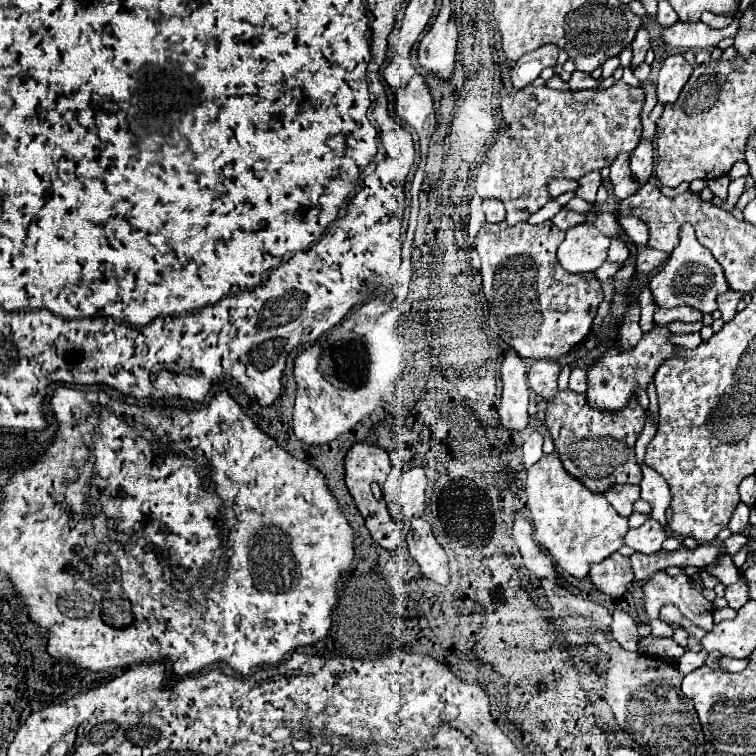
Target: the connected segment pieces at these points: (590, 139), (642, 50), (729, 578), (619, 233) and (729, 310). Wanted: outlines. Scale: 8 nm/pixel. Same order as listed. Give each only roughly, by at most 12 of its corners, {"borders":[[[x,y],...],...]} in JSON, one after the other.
{"borders":[[[525,87],[475,193],[507,223],[641,141],[641,87]],[[639,29],[631,49],[631,67],[637,67],[645,61],[649,51],[649,33]],[[729,555],[703,567],[723,585],[739,581],[739,571]],[[597,215],[595,225],[607,237],[623,241],[625,231],[615,215]],[[735,291],[717,295],[723,321],[735,317],[739,299]]]}

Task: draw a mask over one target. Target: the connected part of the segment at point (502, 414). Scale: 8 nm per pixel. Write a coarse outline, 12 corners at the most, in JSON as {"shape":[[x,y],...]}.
{"shape":[[507,347],[501,361],[499,421],[529,425],[527,363]]}

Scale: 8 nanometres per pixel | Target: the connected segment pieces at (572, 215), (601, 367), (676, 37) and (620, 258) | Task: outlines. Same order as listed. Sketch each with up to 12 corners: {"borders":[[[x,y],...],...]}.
{"borders":[[[561,209],[551,221],[567,231],[585,223],[583,213]],[[655,325],[629,351],[617,335],[589,369],[587,401],[619,411],[675,353]],[[739,15],[725,29],[681,23],[661,31],[677,49],[713,49],[739,29]],[[613,239],[607,261],[623,263],[629,251]]]}

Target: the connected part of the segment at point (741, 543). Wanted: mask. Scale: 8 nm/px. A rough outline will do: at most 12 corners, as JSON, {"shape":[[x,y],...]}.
{"shape":[[732,534],[724,541],[727,552],[733,557],[748,544],[742,534]]}

